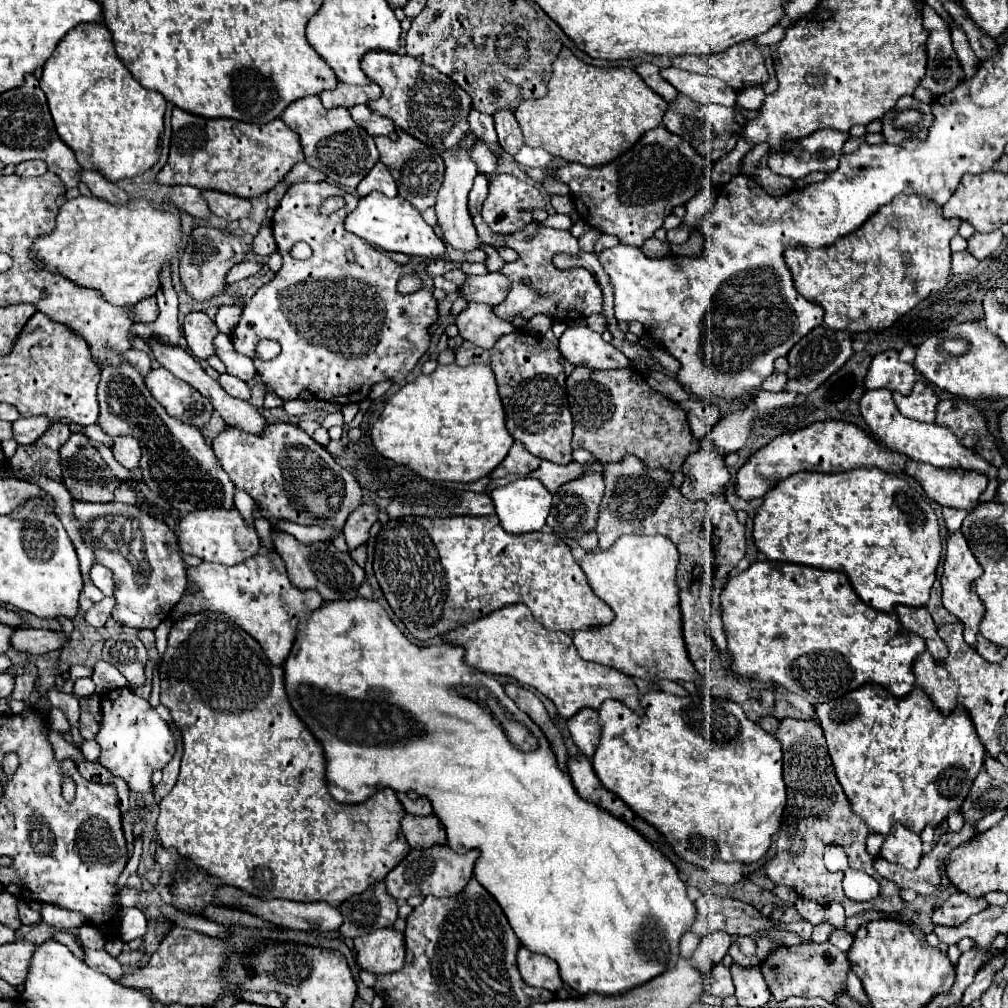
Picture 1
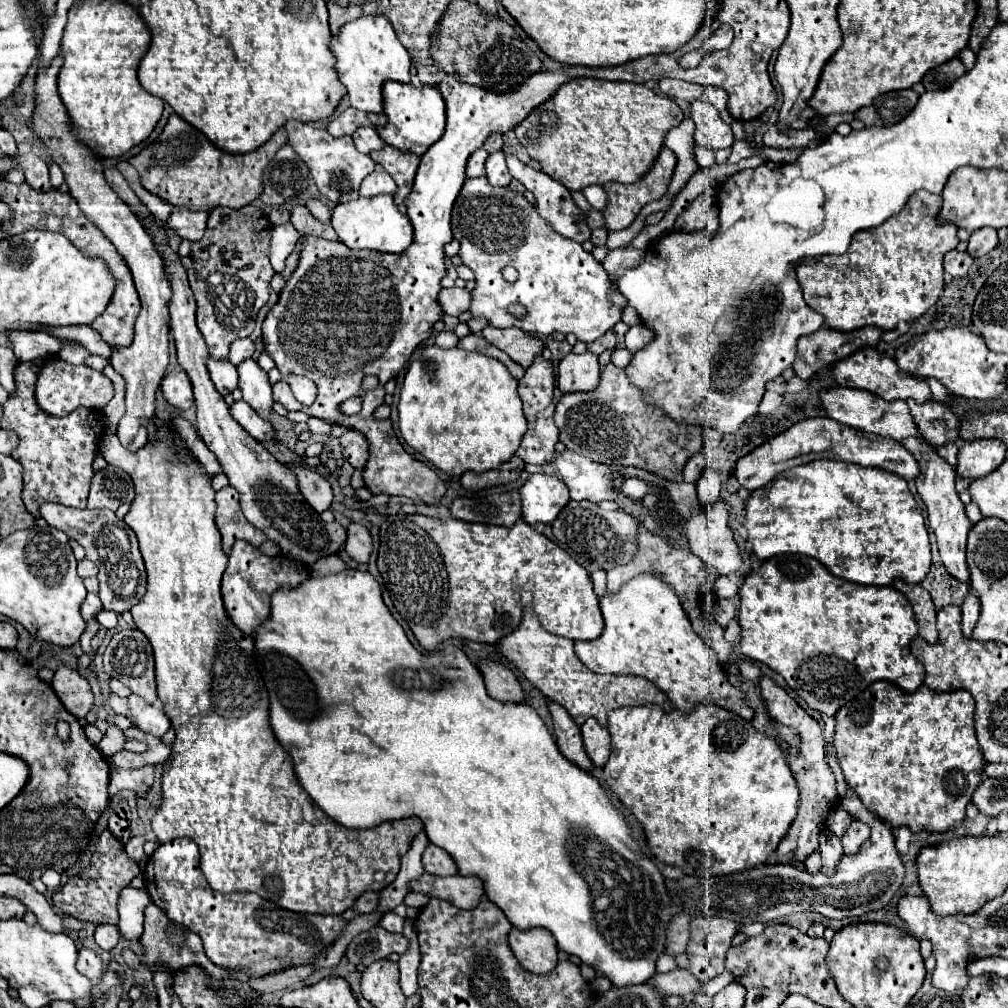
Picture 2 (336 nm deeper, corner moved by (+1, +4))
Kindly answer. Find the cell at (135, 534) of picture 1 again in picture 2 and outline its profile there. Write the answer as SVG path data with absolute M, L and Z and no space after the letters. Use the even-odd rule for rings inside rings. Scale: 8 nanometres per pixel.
M43 504L41 506L41 518L49 522L49 526L63 530L69 538L75 538L87 552L87 558L93 560L99 568L97 580L99 580L99 598L103 602L105 610L113 610L117 614L131 610L141 596L145 594L147 586L147 572L143 566L143 558L139 552L139 544L135 538L135 532L115 516L111 510L77 510L67 508L61 504ZM115 526L115 528L113 528ZM119 528L123 534L115 534L109 530ZM141 588L141 590L139 590Z

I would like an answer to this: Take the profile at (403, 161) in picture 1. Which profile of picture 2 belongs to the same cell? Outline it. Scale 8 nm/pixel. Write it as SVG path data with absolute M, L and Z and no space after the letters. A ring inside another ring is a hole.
M385 146L383 150L375 150L369 156L375 160L375 164L381 164L391 174L391 178L397 184L395 204L401 204L413 188L413 178L415 178L417 166L419 166L419 156L399 152L393 146Z

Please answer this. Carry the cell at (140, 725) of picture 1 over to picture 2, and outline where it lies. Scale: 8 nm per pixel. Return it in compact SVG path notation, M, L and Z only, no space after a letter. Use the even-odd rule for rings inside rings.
M135 694L129 696L129 708L133 712L137 728L143 730L143 732L147 732L147 734L161 737L171 726L169 718L165 716L165 712L163 712L161 706L147 704L143 698L139 698Z

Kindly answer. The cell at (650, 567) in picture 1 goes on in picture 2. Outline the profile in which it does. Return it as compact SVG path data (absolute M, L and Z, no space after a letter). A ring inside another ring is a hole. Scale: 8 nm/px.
M637 576L629 580L617 594L605 594L601 600L605 630L599 638L589 642L575 642L575 654L581 662L597 674L625 674L625 676L643 676L651 680L659 690L663 690L669 700L685 714L689 714L699 704L711 704L719 698L743 698L739 688L725 684L725 674L711 646L707 646L691 628L689 618L685 616L681 604L677 602L675 592L657 576Z

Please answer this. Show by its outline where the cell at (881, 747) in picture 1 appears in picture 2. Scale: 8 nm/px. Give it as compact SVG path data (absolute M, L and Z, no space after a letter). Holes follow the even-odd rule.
M873 682L851 706L837 712L835 752L847 784L855 790L867 810L887 820L893 828L909 826L917 832L947 832L965 820L965 806L971 802L983 774L983 754L973 726L975 700L967 690L935 692L927 686L915 692L901 692L889 682Z

